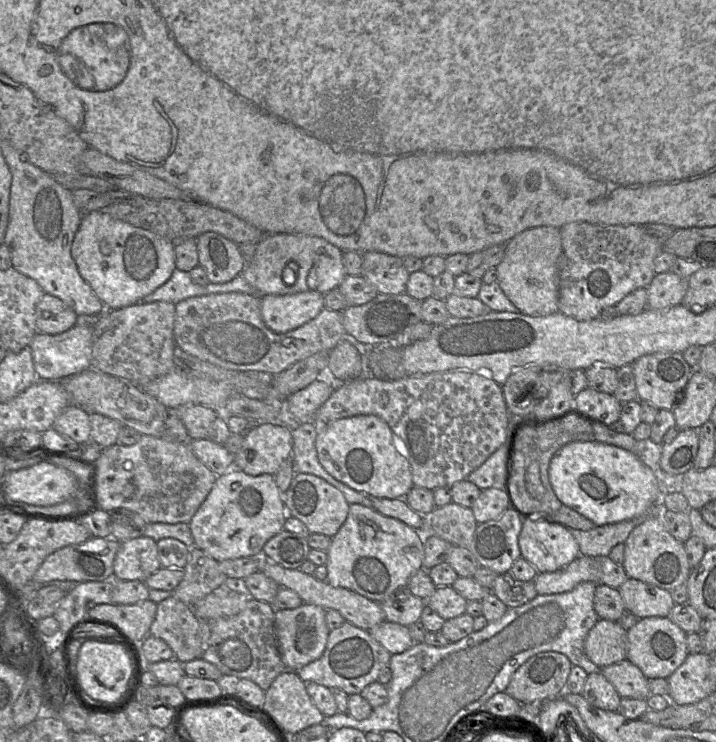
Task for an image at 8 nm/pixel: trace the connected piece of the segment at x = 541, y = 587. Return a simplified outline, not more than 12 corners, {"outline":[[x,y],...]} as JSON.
{"outline":[[579,555],[562,569],[538,573],[539,595],[599,584],[594,557]]}

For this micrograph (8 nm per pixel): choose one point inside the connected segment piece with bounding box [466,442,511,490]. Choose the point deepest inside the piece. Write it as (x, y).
(493, 473)

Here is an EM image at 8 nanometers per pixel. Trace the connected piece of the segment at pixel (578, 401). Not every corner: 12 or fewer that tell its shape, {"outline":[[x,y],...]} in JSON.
{"outline":[[586,387],[574,408],[592,422],[620,420],[622,403],[613,394]]}

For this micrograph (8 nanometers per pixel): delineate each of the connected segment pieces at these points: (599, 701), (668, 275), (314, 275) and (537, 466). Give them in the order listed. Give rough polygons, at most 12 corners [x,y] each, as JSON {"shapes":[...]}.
{"shapes":[[[601,672],[588,674],[581,695],[617,712],[621,697]],[[658,273],[647,287],[647,308],[682,304],[688,279]],[[265,235],[240,274],[262,295],[326,294],[347,275],[323,238]],[[574,414],[518,433],[510,480],[520,510],[553,514],[552,456],[595,441]]]}

